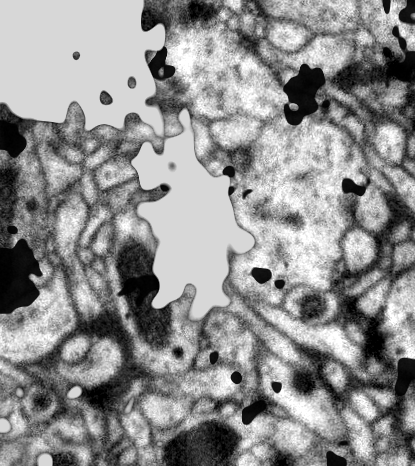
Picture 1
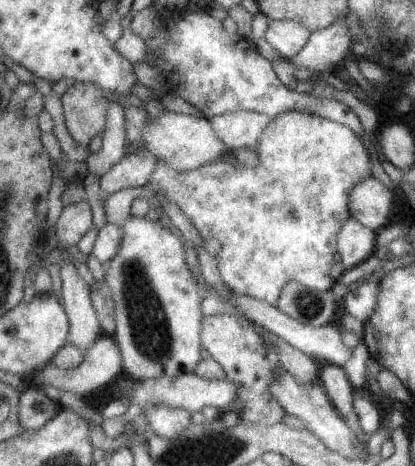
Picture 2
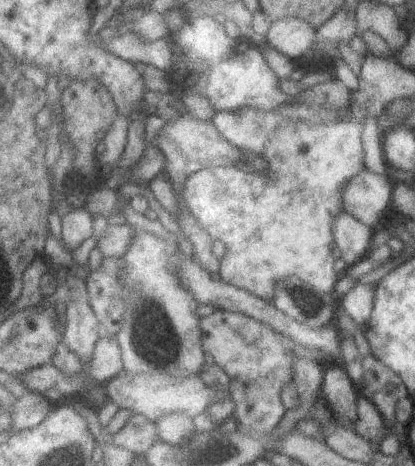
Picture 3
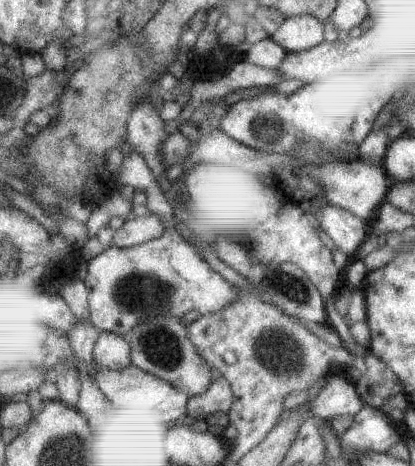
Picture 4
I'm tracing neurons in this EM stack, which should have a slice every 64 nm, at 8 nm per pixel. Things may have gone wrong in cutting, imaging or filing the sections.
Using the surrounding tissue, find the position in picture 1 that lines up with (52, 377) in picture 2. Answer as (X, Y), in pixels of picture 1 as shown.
(55, 371)

